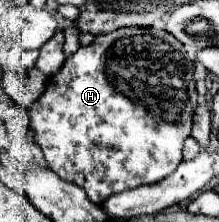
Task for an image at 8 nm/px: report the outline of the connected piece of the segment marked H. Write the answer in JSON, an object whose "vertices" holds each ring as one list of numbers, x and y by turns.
{"vertices":[[130,26,110,34,98,34,92,44,72,54,64,66,48,78,44,94,28,112,34,140,42,148,48,166,60,178,82,186,94,204,102,204,110,194,154,184,178,168,184,140,192,132,196,106,194,62,188,58,184,46,166,30]]}

